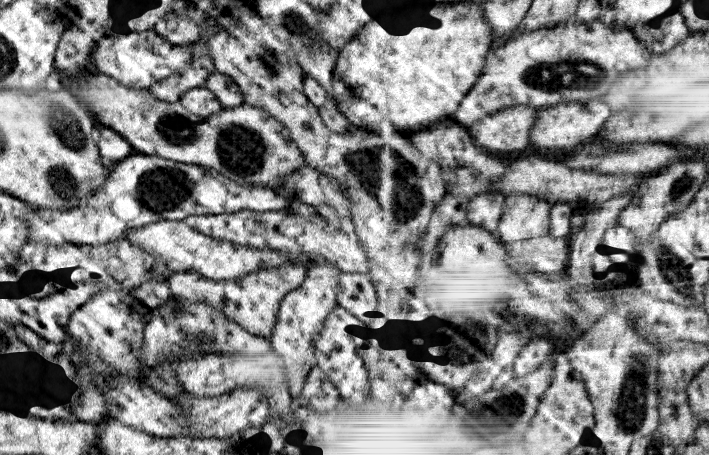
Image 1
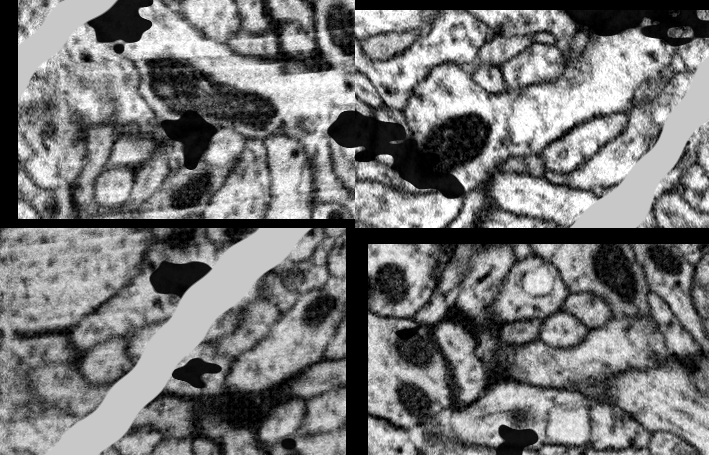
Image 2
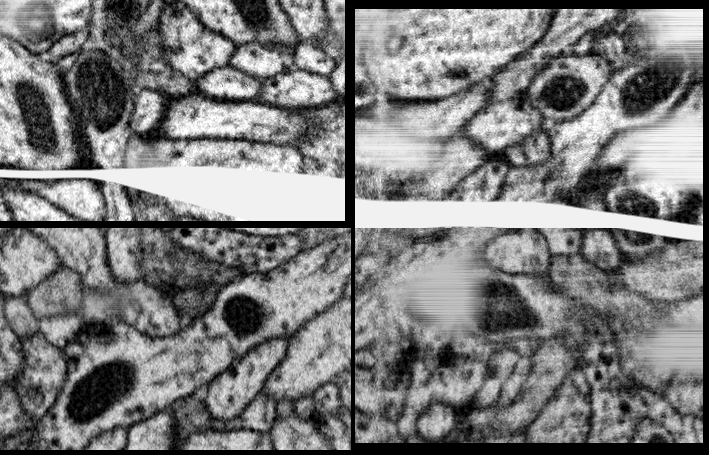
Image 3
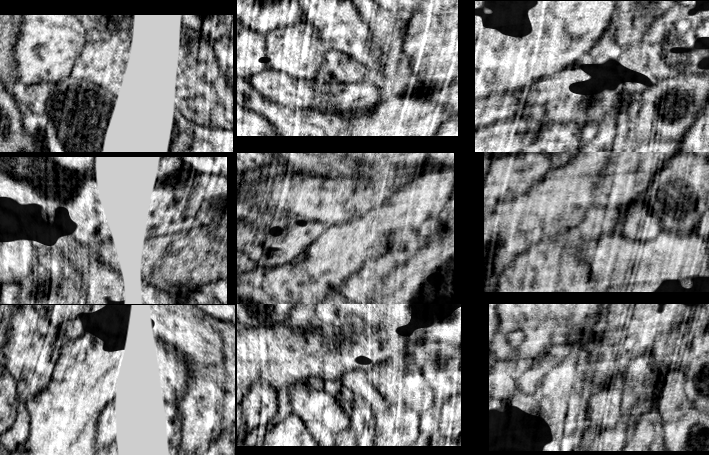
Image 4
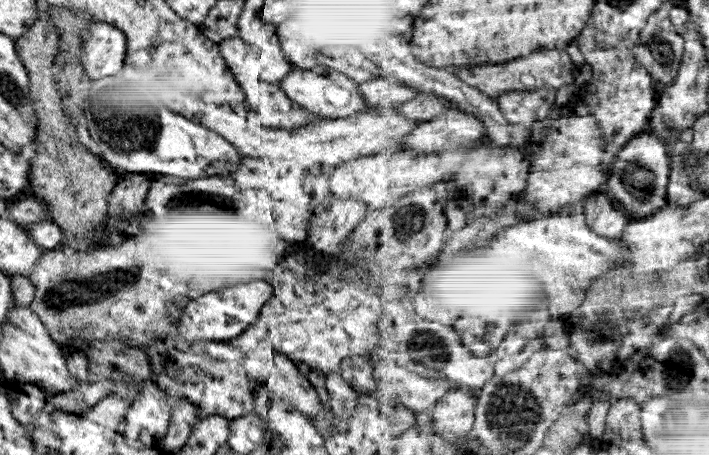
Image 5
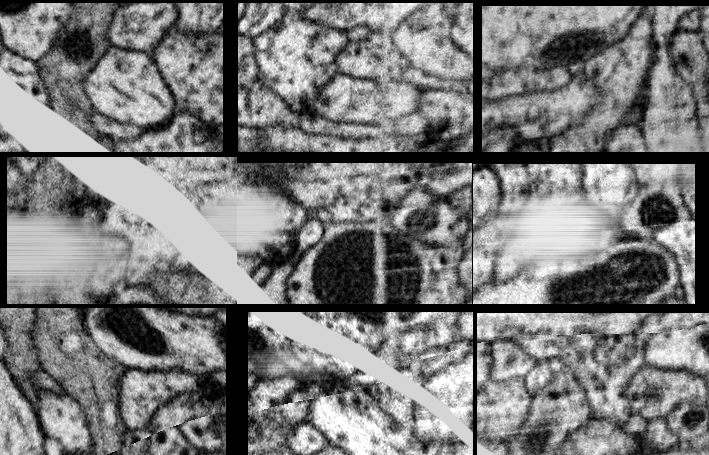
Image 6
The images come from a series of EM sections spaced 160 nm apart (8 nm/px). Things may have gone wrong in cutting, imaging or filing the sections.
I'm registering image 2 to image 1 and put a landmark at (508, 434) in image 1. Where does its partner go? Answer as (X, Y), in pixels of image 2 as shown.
(185, 210)

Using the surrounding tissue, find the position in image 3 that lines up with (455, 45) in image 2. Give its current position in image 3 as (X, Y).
(116, 290)

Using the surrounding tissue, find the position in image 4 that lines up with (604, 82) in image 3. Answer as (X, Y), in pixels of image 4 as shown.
(639, 91)

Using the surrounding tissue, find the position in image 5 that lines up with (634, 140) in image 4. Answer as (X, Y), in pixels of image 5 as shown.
(605, 121)

